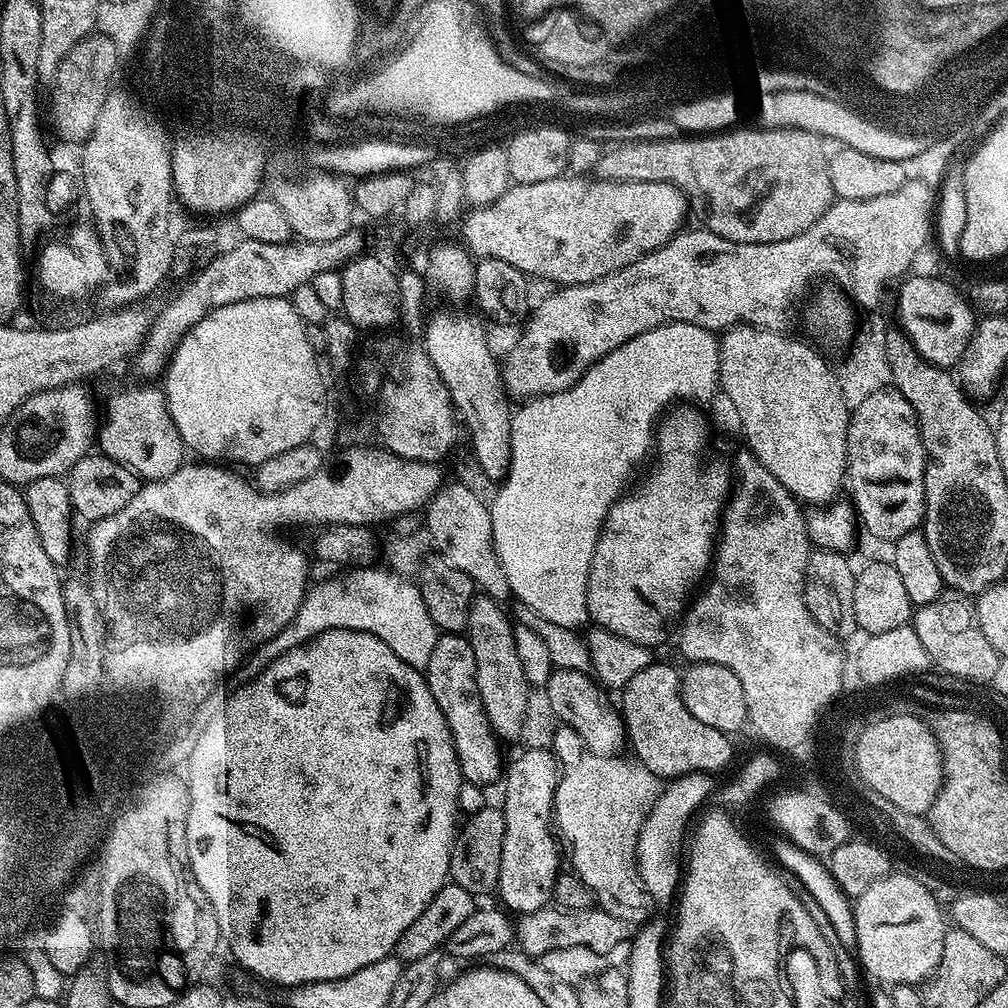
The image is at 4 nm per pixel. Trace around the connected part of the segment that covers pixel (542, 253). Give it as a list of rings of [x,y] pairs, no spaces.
[[[565,174],[550,178],[550,182],[513,183],[492,204],[473,207],[459,225],[459,239],[473,257],[501,259],[523,272],[525,277],[537,276],[540,280],[549,280],[552,286],[589,284],[661,248],[685,227],[684,215],[689,212],[690,205],[683,192],[672,184],[616,183],[587,175]]]

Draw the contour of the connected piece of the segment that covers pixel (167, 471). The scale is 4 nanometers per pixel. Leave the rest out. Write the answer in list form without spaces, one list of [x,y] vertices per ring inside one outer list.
[[[159,387],[124,388],[114,393],[105,402],[104,420],[102,416],[98,424],[98,448],[103,455],[126,466],[144,482],[165,480],[186,460],[184,443]]]

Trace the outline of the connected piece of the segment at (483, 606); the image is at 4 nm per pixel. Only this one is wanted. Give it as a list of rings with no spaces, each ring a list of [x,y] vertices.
[[[477,594],[472,599],[466,635],[474,650],[474,666],[478,694],[482,698],[482,706],[486,710],[486,718],[494,730],[496,739],[501,742],[519,741],[522,724],[526,717],[526,704],[530,689],[523,676],[521,659],[518,658],[514,642],[514,620],[503,612],[502,604],[490,597]]]

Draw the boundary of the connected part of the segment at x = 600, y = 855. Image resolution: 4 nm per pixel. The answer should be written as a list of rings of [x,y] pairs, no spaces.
[[[584,750],[575,759],[558,760],[561,768],[556,782],[554,828],[558,833],[559,843],[566,849],[567,859],[568,856],[572,859],[571,871],[582,878],[582,882],[586,882],[599,911],[608,912],[629,926],[640,926],[648,920],[653,905],[638,872],[636,851],[639,832],[646,822],[648,812],[661,794],[662,780],[635,759],[623,760],[622,757],[620,754],[599,756]]]

